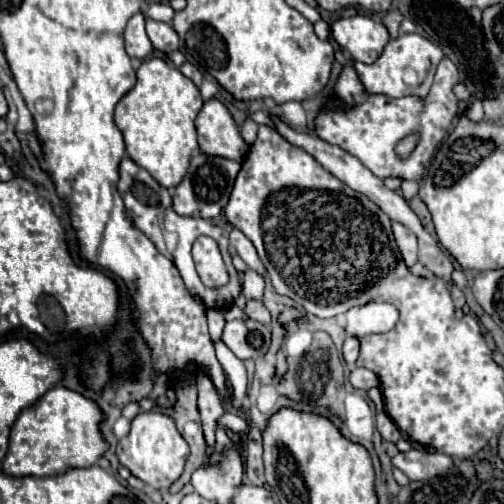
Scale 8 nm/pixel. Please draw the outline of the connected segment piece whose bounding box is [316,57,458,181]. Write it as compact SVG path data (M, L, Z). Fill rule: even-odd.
M444 57L436 69L430 93L424 99L414 95L400 99L390 99L386 95L366 95L362 101L350 101L350 65L346 65L334 89L336 95L344 103L348 103L348 109L346 111L322 109L316 117L316 135L322 141L338 145L346 153L360 159L362 165L366 165L380 179L400 177L400 179L420 181L426 165L432 161L440 141L444 139L452 119L456 117L458 99L452 91L456 83L458 83L458 69L450 59ZM406 135L418 135L416 149L408 157L398 157L396 145Z

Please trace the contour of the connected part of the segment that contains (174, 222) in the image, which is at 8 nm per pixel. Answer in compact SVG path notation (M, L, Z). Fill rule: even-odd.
M124 157L124 159L120 161L118 193L120 193L120 197L124 199L126 215L132 219L134 227L140 229L140 231L156 245L156 249L158 249L162 255L166 255L166 257L170 255L172 263L178 267L178 271L180 271L180 275L182 275L182 279L184 279L186 289L188 289L194 297L202 299L202 303L206 305L206 309L222 309L222 307L228 307L228 305L232 305L232 303L236 301L236 297L240 295L240 281L238 281L238 273L236 273L236 269L234 269L234 265L232 265L232 261L230 261L230 255L228 255L228 251L226 251L226 249L228 249L228 231L224 231L222 227L218 227L218 225L214 225L214 223L210 223L210 221L206 221L206 219L180 217L180 215L172 213L168 189L164 189L162 185L158 185L158 183L152 179L152 175L150 175L146 169L142 169L140 165L136 165L130 157ZM164 231L168 231L170 237L176 237L176 239L174 239L174 241L176 241L176 243L174 243L174 249L172 249L172 247L168 249L168 245L166 245L166 241L164 241ZM200 235L208 235L208 237L212 237L214 241L218 241L220 251L222 251L222 257L224 257L224 263L226 263L226 267L228 267L230 283L226 283L226 285L222 285L222 287L218 287L218 289L206 287L206 285L200 281L200 277L197 274L191 251L194 241L196 241Z

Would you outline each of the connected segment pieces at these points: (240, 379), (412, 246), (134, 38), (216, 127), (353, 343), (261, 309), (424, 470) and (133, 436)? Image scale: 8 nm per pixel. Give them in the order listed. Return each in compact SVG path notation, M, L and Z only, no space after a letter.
M221 340L215 342L215 353L230 383L232 407L244 409L246 405L246 367L244 363Z
M392 223L392 231L394 231L394 239L402 253L406 267L412 267L416 263L416 251L418 251L414 233L410 233L410 229L406 229L404 225L398 225L398 223Z
M136 13L124 31L124 39L126 39L126 51L130 57L138 57L138 59L146 59L152 51L154 45L150 43L146 29L144 29L144 15Z
M218 99L204 103L196 117L196 129L198 145L204 155L216 155L238 163L244 161L250 147L244 143L232 115Z
M348 337L344 341L344 347L342 347L342 353L344 353L344 361L348 363L350 369L356 367L356 359L358 359L358 353L360 353L360 341L356 337Z
M248 299L246 307L244 307L244 313L250 317L250 319L256 319L264 325L270 325L270 311L262 305L262 301L256 301L256 299Z
M412 449L408 453L398 453L392 459L392 465L404 471L410 477L410 481L428 481L445 474L454 465L454 459L444 453Z
M138 413L132 419L132 429L128 437L120 441L120 447L120 463L128 467L132 475L142 479L144 483L154 485L156 489L168 489L182 475L184 463L190 455L190 447L186 439L178 433L174 421L160 413Z

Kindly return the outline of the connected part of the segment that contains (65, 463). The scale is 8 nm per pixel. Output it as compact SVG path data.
M52 387L18 415L10 433L10 447L2 461L2 471L14 477L24 477L62 475L76 467L92 467L108 449L98 429L102 419L104 413L94 401L66 387Z

